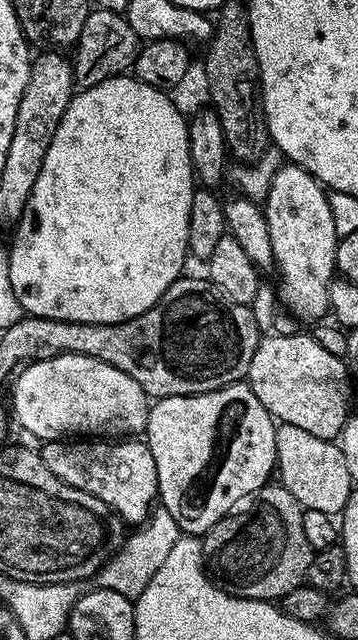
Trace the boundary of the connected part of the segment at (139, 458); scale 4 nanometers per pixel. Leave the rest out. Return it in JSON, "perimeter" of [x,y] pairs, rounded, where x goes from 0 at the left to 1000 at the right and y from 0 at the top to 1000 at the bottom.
{"perimeter":[[[176,686],[131,689],[112,706],[134,736],[179,755],[268,773],[355,822],[383,823],[422,806],[441,783],[436,717],[397,686]]]}

